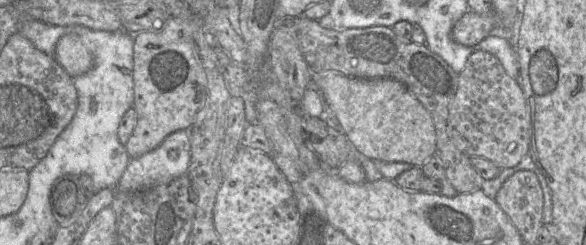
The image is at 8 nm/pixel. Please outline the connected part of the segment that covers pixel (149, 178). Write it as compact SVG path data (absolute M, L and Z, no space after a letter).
M179 130L170 134L155 149L130 160L117 184L117 190L121 192L143 191L187 174L191 157L190 151L191 143L187 130Z

